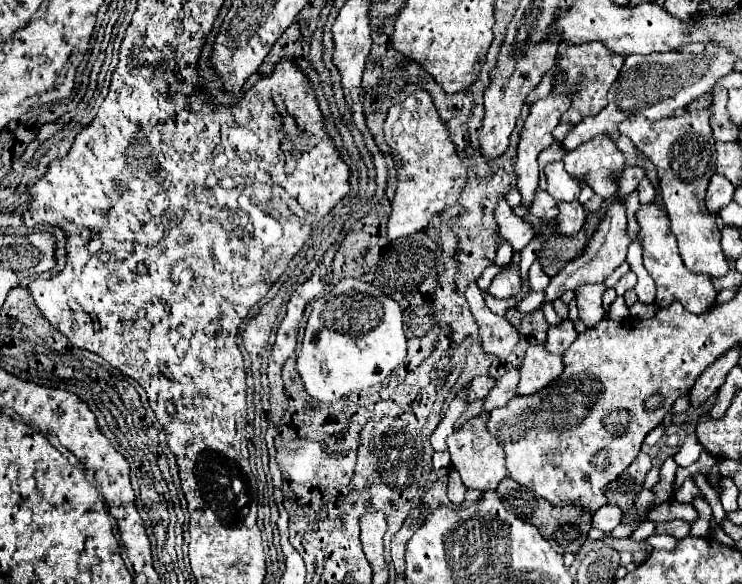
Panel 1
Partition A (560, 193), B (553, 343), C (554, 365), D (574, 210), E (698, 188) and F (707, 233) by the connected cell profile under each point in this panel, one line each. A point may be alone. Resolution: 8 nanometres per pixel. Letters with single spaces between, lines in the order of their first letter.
A
B
C
D
E F

